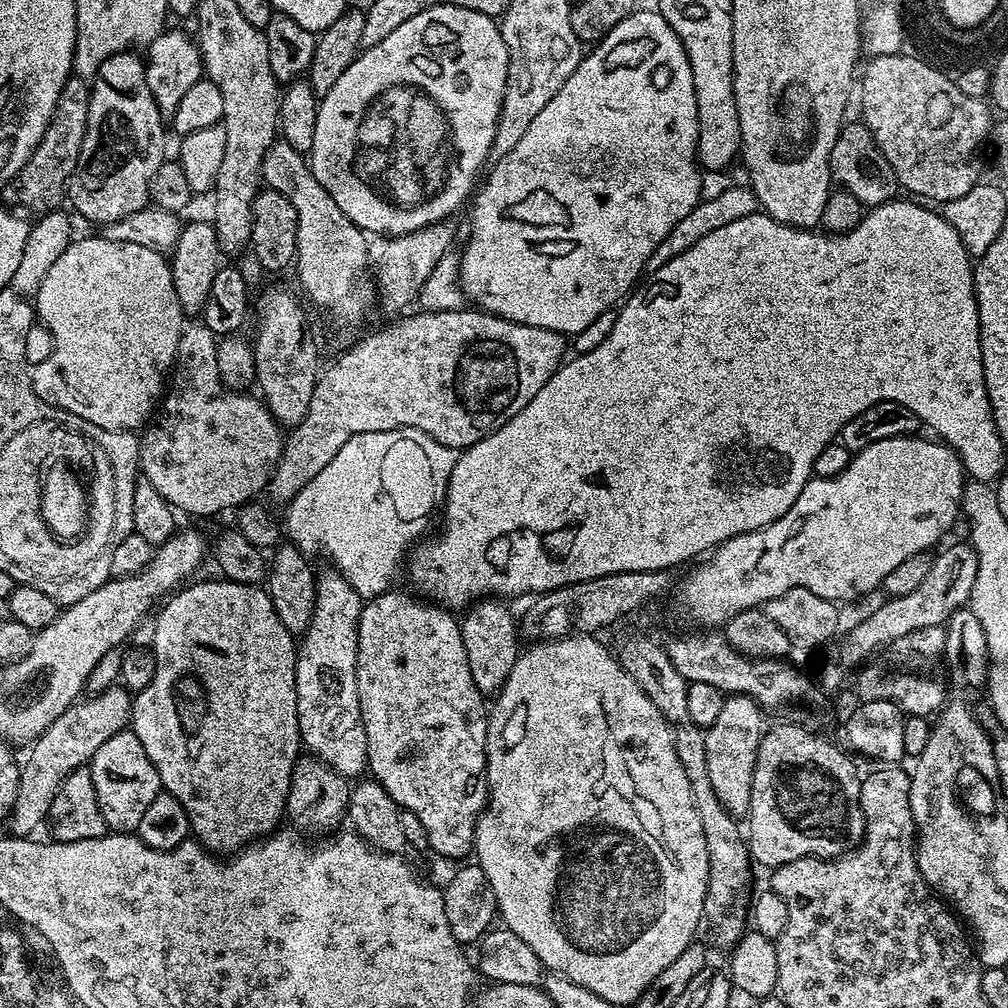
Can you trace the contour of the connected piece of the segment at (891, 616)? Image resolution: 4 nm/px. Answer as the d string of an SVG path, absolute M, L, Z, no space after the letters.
M971 543L952 544L941 556L937 555L930 566L930 574L922 581L922 586L910 590L910 594L885 599L884 604L870 618L858 622L854 630L843 637L840 660L846 667L855 669L869 658L893 644L902 634L910 634L923 628L939 628L947 625L952 616L961 611L971 601L974 578L978 574L978 558Z

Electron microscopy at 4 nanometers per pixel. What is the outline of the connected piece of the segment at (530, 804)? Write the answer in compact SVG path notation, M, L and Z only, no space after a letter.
M565 638L551 642L540 642L529 648L532 649L529 652L527 649L517 659L514 670L510 670L508 680L495 697L495 700L497 699L496 705L491 705L490 708L488 741L486 742L486 750L488 751L488 802L484 806L484 811L480 814L480 821L476 824L474 860L485 872L485 878L496 896L499 919L504 919L501 921L506 927L514 934L518 934L518 938L522 938L522 942L526 942L526 946L530 946L534 950L534 954L538 954L541 965L545 969L563 976L566 980L574 981L578 986L582 986L594 994L598 994L598 998L606 998L606 1002L610 1002L614 1006L620 1006L620 1004L630 1006L646 991L650 982L654 982L658 978L658 974L662 974L662 970L666 970L666 966L670 966L670 962L674 962L674 958L678 958L678 954L682 954L682 950L686 950L686 946L690 946L697 939L696 927L702 924L704 920L704 899L708 889L706 834L702 834L702 822L698 822L698 810L694 806L694 798L690 794L690 781L686 779L686 770L682 770L682 762L678 762L678 754L674 750L674 742L672 741L672 731L666 722L666 718L662 718L658 706L654 706L654 702L650 702L650 698L646 698L646 694L642 694L642 690L633 682L632 677L624 673L624 668L615 655L611 651L607 652L596 641L596 638Z

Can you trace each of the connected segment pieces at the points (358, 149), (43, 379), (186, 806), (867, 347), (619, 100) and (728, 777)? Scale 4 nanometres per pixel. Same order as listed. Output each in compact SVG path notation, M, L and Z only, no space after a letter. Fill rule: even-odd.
M437 2L430 10L414 14L410 22L402 22L378 46L363 49L319 101L311 170L330 198L365 233L387 232L386 236L393 238L437 219L447 220L464 199L473 195L476 171L488 160L507 77L508 51L499 23L481 12ZM440 80L448 80L448 101L444 105L432 97L440 92Z
M102 234L88 236L85 240L78 239L68 245L68 248L57 261L51 266L49 272L42 279L41 288L34 295L34 312L46 327L52 331L52 353L33 367L30 372L32 391L40 395L41 400L53 409L61 408L64 412L69 412L72 416L77 416L80 420L85 420L88 424L93 424L96 428L102 428L107 432L127 432L136 430L139 424L144 424L148 420L148 415L153 415L158 401L166 388L166 377L170 369L176 362L176 351L178 350L178 338L184 329L186 317L180 311L178 294L174 290L172 281L172 270L165 253L146 250L146 246L138 246L134 242L110 242Z
M223 578L215 579L208 580L205 584L189 583L184 586L189 586L189 588L181 587L171 597L173 600L161 610L160 617L156 620L156 629L152 632L152 644L150 643L150 651L156 657L154 678L150 678L150 686L135 693L130 717L130 731L138 738L138 742L142 742L142 750L146 750L150 762L158 770L161 789L169 792L174 798L178 798L178 802L182 802L182 810L186 810L188 815L191 835L209 853L235 854L241 848L247 848L249 844L269 835L279 825L276 823L285 815L285 800L290 790L290 774L302 748L298 730L298 710L296 709L296 649L298 644L293 633L288 632L286 626L282 626L272 600L263 587L234 584Z
M897 198L888 201L886 204L875 205L861 219L860 224L854 230L843 234L825 234L820 230L792 228L788 224L778 222L773 216L767 214L755 214L738 218L736 221L730 222L729 225L719 227L718 230L711 230L710 234L698 238L697 242L684 253L670 258L665 265L652 270L647 279L619 305L616 312L616 321L614 322L614 330L610 330L610 338L606 338L606 342L602 342L602 346L594 346L594 350L573 355L573 360L571 358L565 359L550 378L550 382L546 382L546 386L542 386L542 390L538 390L538 394L534 394L534 398L530 398L530 402L526 402L526 406L522 406L522 410L518 410L518 414L514 414L510 418L510 422L506 422L506 426L502 426L498 431L492 432L486 438L474 442L469 448L463 449L457 455L456 465L448 483L448 490L442 497L444 533L437 538L436 545L433 548L413 547L406 560L406 568L408 564L408 580L417 588L415 591L421 597L435 602L445 610L457 610L456 608L464 610L475 604L477 600L485 598L524 596L527 592L532 592L531 594L543 594L545 592L552 592L556 588L565 588L567 584L577 584L583 580L598 578L606 574L672 570L675 569L675 564L684 564L687 560L692 559L692 561L695 561L697 558L703 557L705 554L719 548L721 544L724 544L727 540L734 538L738 534L753 532L759 528L764 528L767 524L773 524L778 518L782 518L782 514L786 514L786 510L790 510L790 506L794 506L798 494L802 494L802 490L808 485L809 480L813 479L814 458L818 458L818 454L822 454L822 450L826 450L826 446L833 443L841 435L843 428L856 415L862 414L863 411L874 407L878 403L900 403L902 407L908 407L917 419L920 420L921 425L925 429L927 427L933 428L937 432L933 433L943 443L947 444L953 452L959 454L960 463L964 465L965 473L971 479L985 482L996 482L1000 479L1001 473L1006 468L1006 465L1004 465L1006 442L996 429L996 423L992 417L992 407L988 401L986 382L984 381L982 346L980 345L980 315L976 309L976 288L972 284L974 264L969 257L968 251L964 249L962 238L958 238L954 226L950 226L950 222L946 222L939 211L931 212L930 209L923 208L923 206L928 207L923 203L913 202L911 199L908 200Z
M659 14L640 15L622 18L622 22L614 26L614 30L593 47L596 49L581 59L578 71L566 78L566 86L562 86L562 90L558 90L558 94L554 94L554 98L550 98L550 102L542 106L542 111L535 116L534 122L530 122L530 130L522 134L510 154L491 165L492 173L489 174L488 181L479 185L471 201L472 233L468 236L464 253L459 253L458 256L459 285L465 297L476 303L473 305L477 309L494 316L503 316L505 320L517 320L519 324L561 334L575 334L586 330L586 326L590 326L590 322L594 322L598 314L613 311L637 287L638 281L645 275L648 260L654 250L658 249L658 244L700 203L702 168L696 154L700 131L698 102L694 98L694 78L690 74L682 42L677 40L674 30L670 30L670 26Z
M729 695L714 726L710 726L704 733L710 786L714 786L714 794L718 796L718 802L737 818L743 817L750 806L756 755L760 737L766 731L764 715L766 715L765 709L749 696Z

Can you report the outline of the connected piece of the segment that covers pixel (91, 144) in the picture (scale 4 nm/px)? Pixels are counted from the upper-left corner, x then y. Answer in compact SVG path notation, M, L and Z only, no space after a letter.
M135 51L119 52L110 57L98 70L96 79L91 81L88 93L88 125L82 138L82 150L78 154L78 166L68 179L67 199L88 220L93 220L97 226L114 222L118 218L126 218L126 214L145 207L149 203L148 180L152 176L153 165L143 164L138 157L132 156L128 164L120 168L124 177L117 182L120 192L132 192L129 200L120 200L117 204L100 204L100 192L96 189L96 168L104 164L100 155L104 148L111 146L115 140L129 140L128 148L136 152L140 148L139 140L148 144L152 140L152 123L158 120L156 104L152 100L150 90L144 77L145 61L136 57Z

